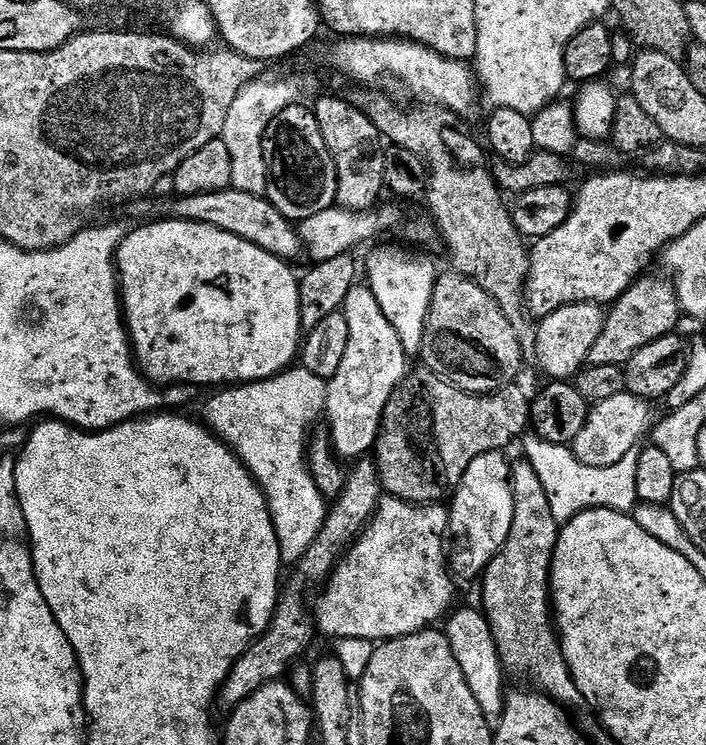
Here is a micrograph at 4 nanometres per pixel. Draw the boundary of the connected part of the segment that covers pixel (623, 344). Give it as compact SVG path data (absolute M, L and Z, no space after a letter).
M640 278L621 294L615 303L607 309L602 326L602 334L598 334L598 342L588 355L588 364L594 366L623 366L646 346L646 342L654 342L654 338L662 338L666 330L672 330L682 320L680 303L676 300L676 285L671 279L646 280Z

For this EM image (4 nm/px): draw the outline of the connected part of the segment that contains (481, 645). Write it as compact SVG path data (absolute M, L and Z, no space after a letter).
M476 607L477 609L458 608L446 620L446 625L448 624L446 635L450 642L450 650L454 650L454 658L458 658L458 666L462 666L462 674L466 674L466 682L470 686L470 690L473 692L478 706L482 706L482 714L489 722L499 721L500 716L504 713L506 673L504 665L500 662L494 634L490 630L490 622L479 607Z

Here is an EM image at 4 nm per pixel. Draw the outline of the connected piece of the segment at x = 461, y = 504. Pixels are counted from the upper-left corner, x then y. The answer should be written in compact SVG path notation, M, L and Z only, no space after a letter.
M503 451L478 454L466 470L459 473L460 485L451 493L450 511L448 514L448 527L450 540L456 545L450 548L450 568L457 577L465 576L472 580L483 577L488 564L502 550L506 538L510 538L510 526L514 526L514 494L512 493L512 464L504 457Z

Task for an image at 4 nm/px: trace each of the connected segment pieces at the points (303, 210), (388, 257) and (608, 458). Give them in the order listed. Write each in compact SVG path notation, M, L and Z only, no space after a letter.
M298 103L282 109L264 135L268 167L266 199L293 222L314 218L314 214L322 214L322 210L333 207L338 190L334 158L326 146L326 138L322 138L316 113L311 107L304 107L303 103Z
M380 246L368 258L367 285L378 299L383 314L398 331L399 341L409 356L417 355L424 344L425 322L437 275L438 269L430 257L402 246Z
M627 390L622 394L614 394L614 398L606 398L606 402L591 405L586 426L582 426L578 438L571 442L572 452L586 466L606 467L622 461L634 445L641 443L649 435L654 424L652 408L649 401L638 398Z

